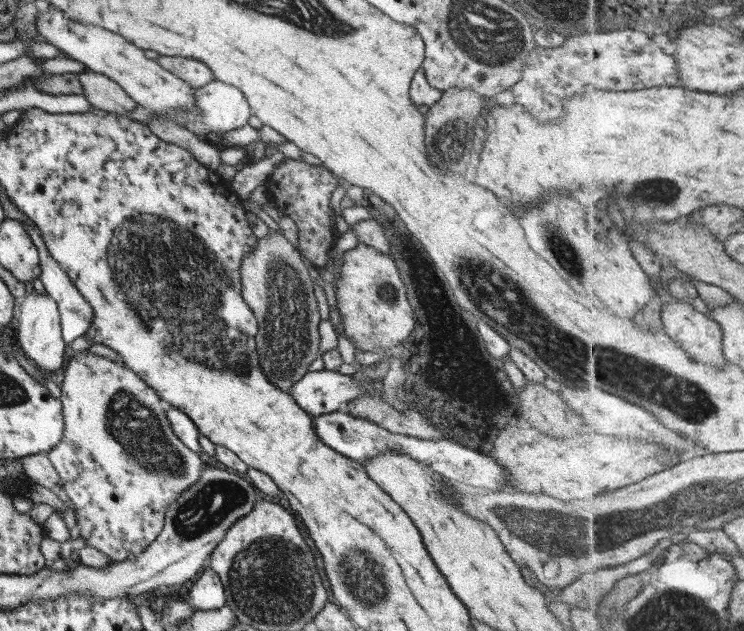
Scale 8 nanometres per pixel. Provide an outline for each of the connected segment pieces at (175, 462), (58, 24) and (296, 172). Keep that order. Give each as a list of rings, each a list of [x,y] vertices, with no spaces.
[[[87,351],[75,352],[75,355],[70,359],[64,372],[64,380],[61,387],[60,400],[62,403],[62,411],[64,414],[64,432],[62,440],[48,452],[48,458],[53,464],[56,472],[60,475],[62,486],[66,490],[70,502],[74,504],[75,517],[78,528],[80,528],[79,539],[85,541],[87,546],[93,546],[110,556],[113,562],[126,561],[130,554],[138,557],[148,548],[149,544],[154,542],[154,539],[162,532],[164,519],[168,507],[189,487],[194,486],[204,469],[203,461],[200,455],[193,450],[190,450],[176,435],[171,427],[168,417],[166,417],[163,400],[160,395],[147,383],[140,378],[133,370],[130,370],[127,365],[120,366],[114,361],[96,355],[87,353]]]
[[[42,6],[37,16],[37,29],[42,40],[53,44],[70,59],[84,64],[88,70],[103,74],[119,84],[134,102],[155,112],[155,114],[171,114],[177,108],[185,108],[195,112],[197,104],[195,88],[183,81],[178,75],[166,70],[160,63],[148,59],[141,48],[126,42],[122,36],[104,30],[100,26],[86,26],[80,22],[68,20],[62,12],[50,12]]]
[[[285,158],[276,165],[266,182],[268,201],[272,201],[277,210],[290,216],[298,227],[298,246],[302,256],[306,256],[313,266],[321,270],[326,266],[328,253],[338,236],[334,230],[336,215],[332,215],[329,206],[332,192],[338,180],[330,170],[323,166],[311,166],[305,161]]]

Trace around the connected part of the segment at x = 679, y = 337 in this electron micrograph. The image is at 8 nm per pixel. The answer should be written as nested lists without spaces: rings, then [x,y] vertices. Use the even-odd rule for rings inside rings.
[[[671,299],[669,303],[662,305],[662,323],[666,333],[679,342],[684,350],[691,353],[691,357],[700,362],[725,366],[728,358],[725,354],[725,332],[723,326],[716,319],[706,316],[692,304],[682,300]]]

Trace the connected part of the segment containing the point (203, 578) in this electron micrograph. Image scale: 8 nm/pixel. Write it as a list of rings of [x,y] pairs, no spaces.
[[[206,567],[196,578],[190,590],[190,612],[198,610],[218,610],[227,604],[224,585],[215,576],[211,568]]]

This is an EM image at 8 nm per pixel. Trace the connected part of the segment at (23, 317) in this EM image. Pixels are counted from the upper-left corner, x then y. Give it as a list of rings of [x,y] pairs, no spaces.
[[[34,290],[30,295],[25,295],[25,299],[18,304],[18,307],[20,317],[16,341],[25,355],[34,360],[38,372],[44,378],[50,378],[64,364],[64,352],[66,352],[66,344],[62,339],[60,311],[56,301],[49,295],[38,295]]]

